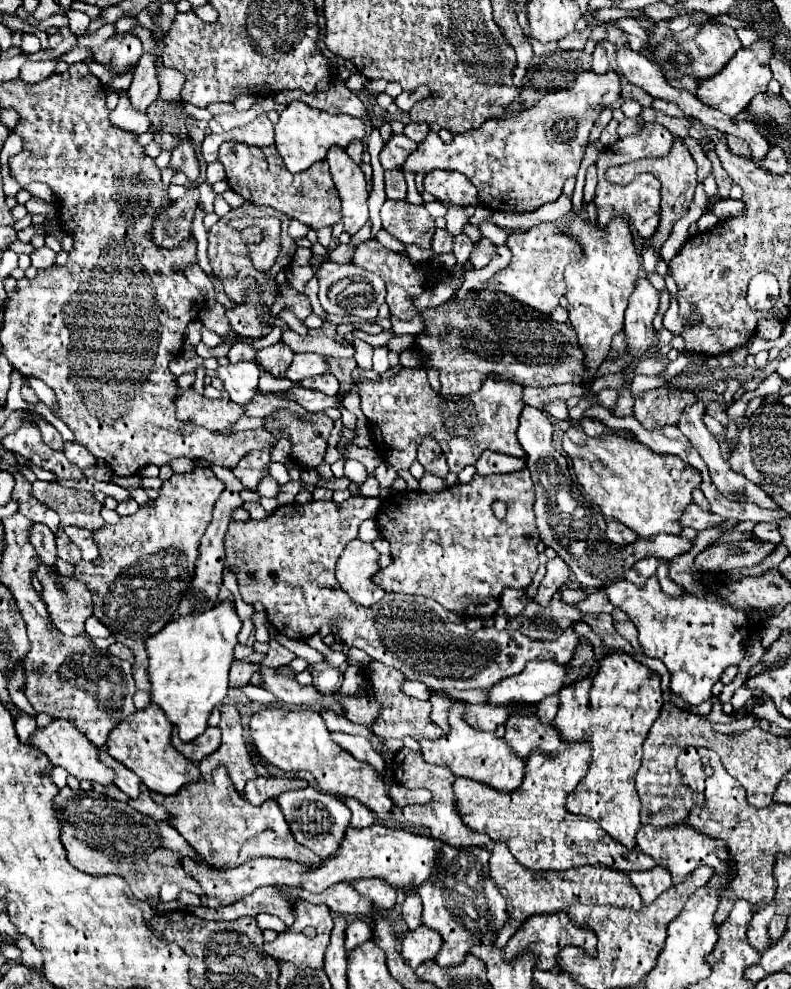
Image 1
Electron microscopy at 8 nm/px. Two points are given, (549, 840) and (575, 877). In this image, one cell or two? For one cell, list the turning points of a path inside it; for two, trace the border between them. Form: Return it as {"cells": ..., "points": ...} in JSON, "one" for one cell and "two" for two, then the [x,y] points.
{"cells":"two","points":[[495,843],[505,842],[512,856],[530,870],[543,872],[548,870],[566,871],[570,868],[599,863],[628,873]]}

